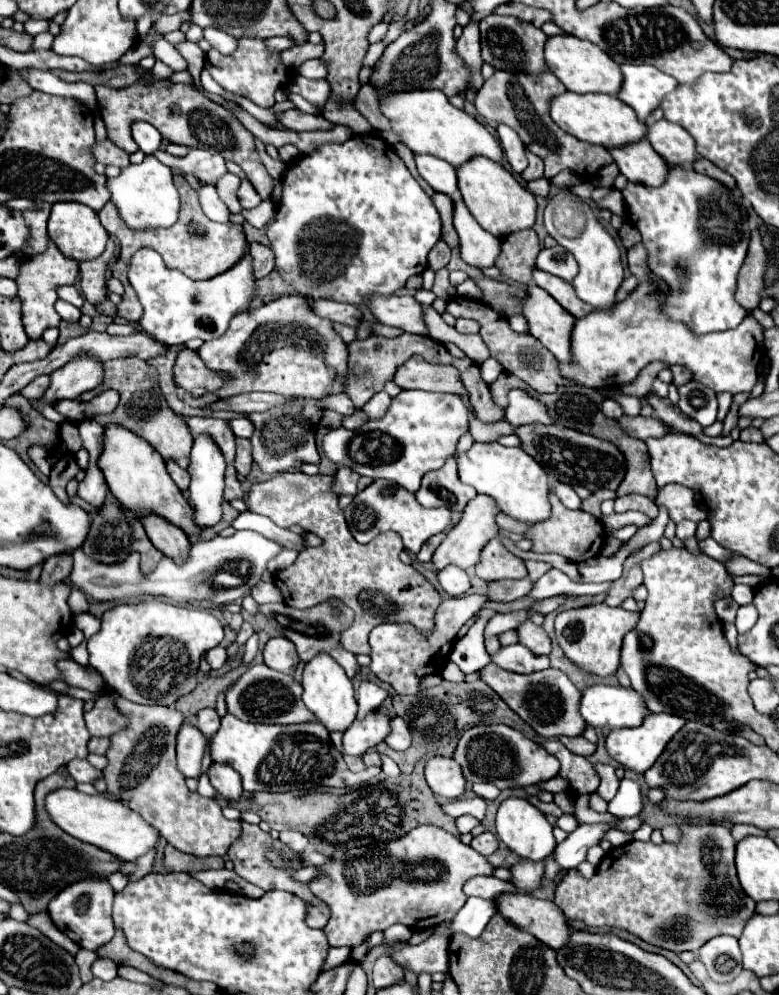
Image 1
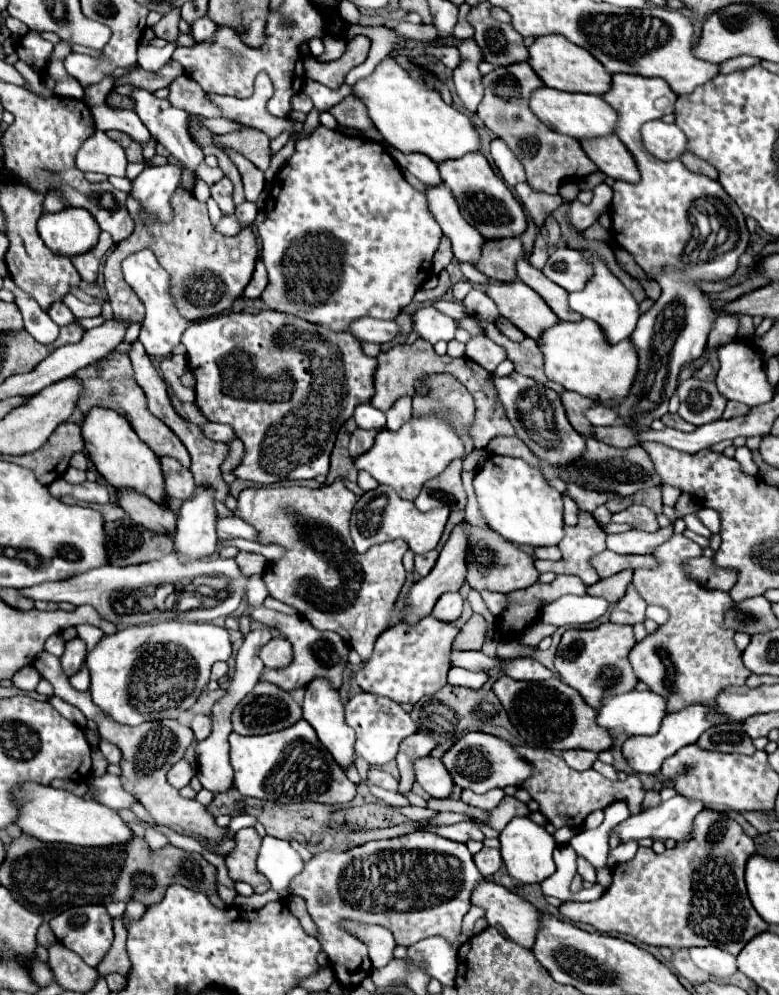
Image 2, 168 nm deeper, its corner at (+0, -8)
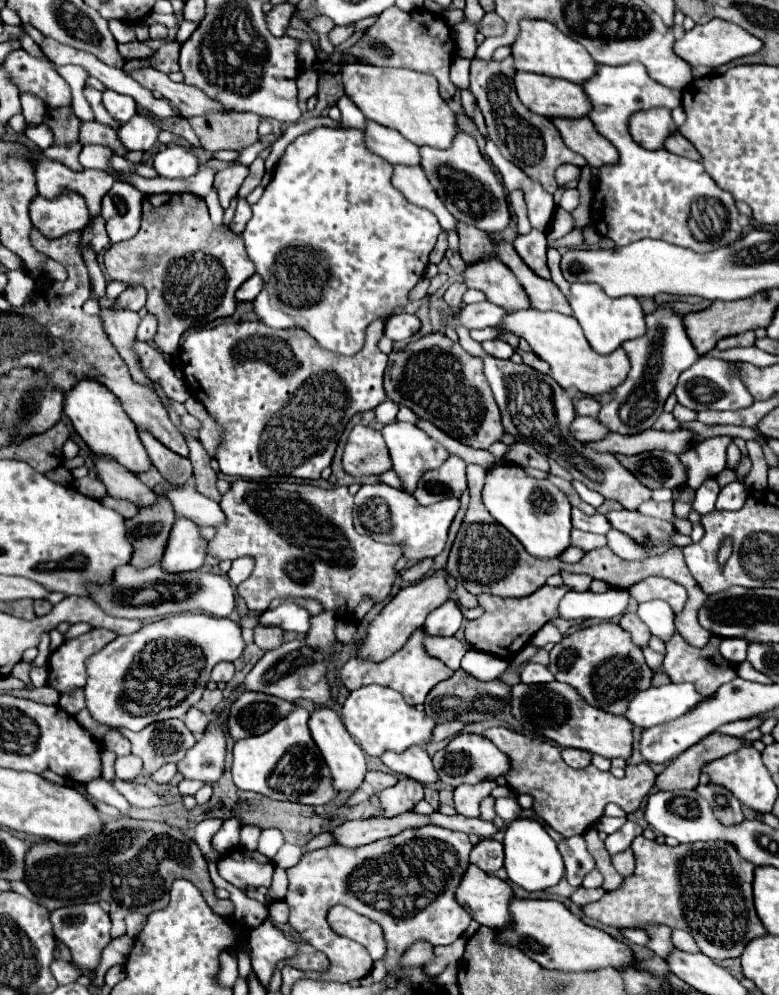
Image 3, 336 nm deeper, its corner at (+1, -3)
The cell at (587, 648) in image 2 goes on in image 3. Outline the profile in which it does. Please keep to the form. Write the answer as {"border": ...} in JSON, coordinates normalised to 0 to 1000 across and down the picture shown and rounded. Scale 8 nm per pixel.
{"border":[[[784,625],[728,637],[710,649],[702,671],[712,683],[736,689],[754,708],[782,718],[802,718],[815,697],[831,693],[838,683],[838,673],[828,667],[825,653],[813,647],[810,639],[805,639],[795,627]]]}

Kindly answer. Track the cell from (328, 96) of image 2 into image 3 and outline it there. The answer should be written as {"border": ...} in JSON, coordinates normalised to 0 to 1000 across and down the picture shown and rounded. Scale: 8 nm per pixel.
{"border":[[[407,129],[374,143],[363,159],[353,167],[348,185],[340,189],[335,201],[327,207],[322,207],[322,211],[325,217],[312,233],[312,241],[320,259],[325,261],[330,273],[338,279],[338,291],[325,302],[325,312],[330,320],[348,330],[366,330],[366,332],[386,330],[397,338],[402,338],[415,352],[425,352],[440,358],[453,358],[466,350],[469,332],[479,322],[492,318],[492,314],[502,314],[502,310],[517,310],[522,306],[522,295],[543,279],[543,273],[551,265],[551,255],[561,243],[561,237],[569,231],[558,221],[558,215],[528,205],[507,187],[502,187],[502,165],[494,163],[489,157],[481,157],[479,153],[471,153],[471,149],[466,149],[466,133],[445,129]]]}

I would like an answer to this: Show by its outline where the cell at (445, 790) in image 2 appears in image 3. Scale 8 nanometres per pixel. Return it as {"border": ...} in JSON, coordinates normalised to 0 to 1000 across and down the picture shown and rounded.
{"border":[[[528,750],[515,758],[492,756],[489,766],[497,772],[502,772],[504,776],[517,778],[517,780],[522,780],[528,784],[535,784],[540,788],[556,788],[556,786],[564,784],[561,776],[558,776],[558,772],[553,768],[551,758],[538,750]]]}

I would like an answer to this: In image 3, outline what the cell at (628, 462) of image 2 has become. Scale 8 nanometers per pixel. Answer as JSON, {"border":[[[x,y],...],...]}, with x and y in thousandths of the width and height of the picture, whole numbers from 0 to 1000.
{"border":[[[841,452],[818,458],[792,458],[792,462],[836,492],[841,490],[874,490],[882,484],[882,470],[869,456]]]}

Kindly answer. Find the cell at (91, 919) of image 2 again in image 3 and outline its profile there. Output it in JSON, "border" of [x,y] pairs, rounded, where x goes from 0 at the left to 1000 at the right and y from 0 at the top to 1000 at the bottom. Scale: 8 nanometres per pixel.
{"border":[[[96,909],[96,911],[83,911],[76,915],[68,915],[65,927],[68,927],[71,941],[91,955],[94,967],[107,975],[122,975],[127,971],[132,953],[142,947],[140,919],[132,917],[127,909]]]}

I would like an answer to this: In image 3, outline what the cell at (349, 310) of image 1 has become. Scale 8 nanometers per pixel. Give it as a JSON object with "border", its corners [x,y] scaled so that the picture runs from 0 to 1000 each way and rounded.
{"border":[[[510,314],[494,326],[494,338],[502,342],[522,342],[540,332],[540,322],[522,314]]]}

